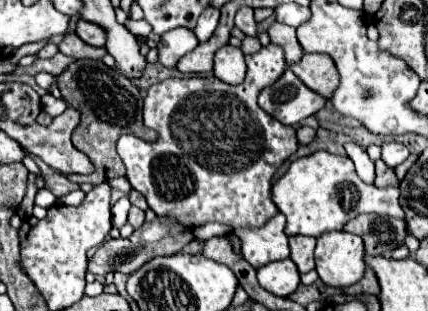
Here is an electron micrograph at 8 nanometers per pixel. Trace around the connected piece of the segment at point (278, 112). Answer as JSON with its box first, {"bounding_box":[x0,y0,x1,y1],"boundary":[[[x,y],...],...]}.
{"bounding_box":[259,68,327,126],"boundary":[[[289,68],[281,76],[281,80],[277,80],[277,84],[265,88],[259,94],[259,106],[279,122],[289,126],[295,126],[303,118],[317,114],[325,106],[325,102],[327,100],[321,98],[321,94],[305,88],[305,84],[301,84],[301,80],[297,80],[297,76],[289,72]]]}

